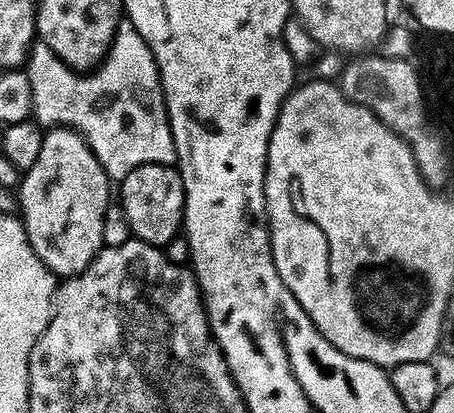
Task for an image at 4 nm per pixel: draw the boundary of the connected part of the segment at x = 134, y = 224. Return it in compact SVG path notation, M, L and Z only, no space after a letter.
M170 165L134 167L124 181L119 182L118 203L130 219L133 238L157 247L167 247L181 232L184 223L184 184L179 169Z

